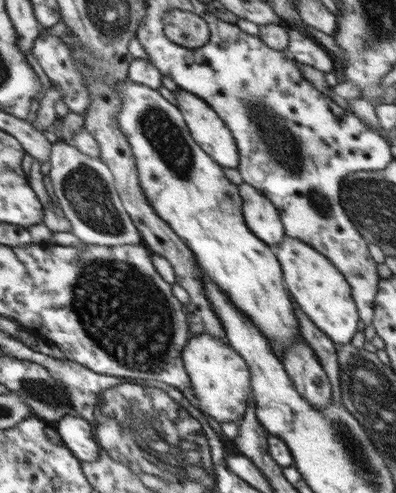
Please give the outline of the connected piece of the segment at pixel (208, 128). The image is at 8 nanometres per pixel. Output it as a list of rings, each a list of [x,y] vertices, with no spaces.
[[[179,89],[174,92],[177,105],[185,114],[194,139],[223,168],[238,168],[240,150],[232,130],[198,96]]]

